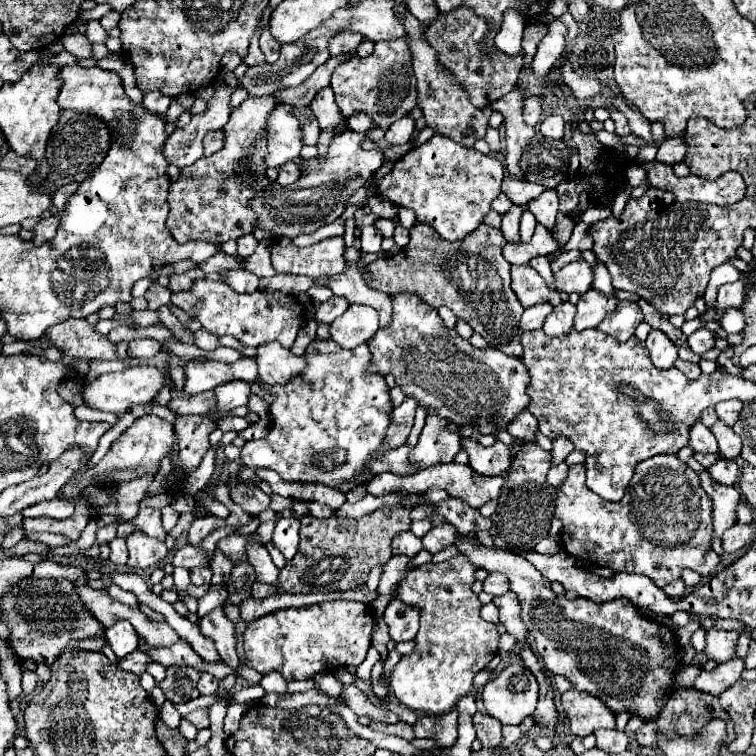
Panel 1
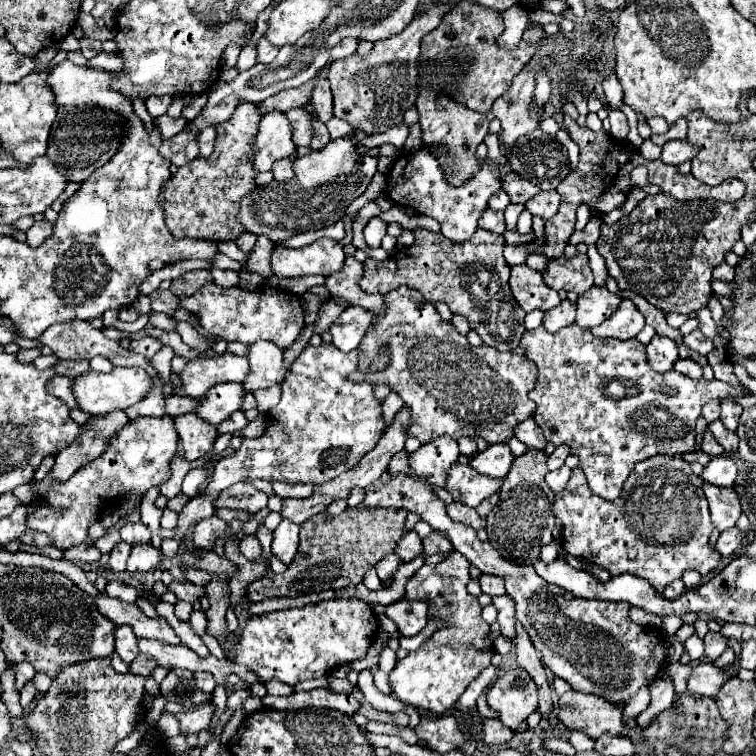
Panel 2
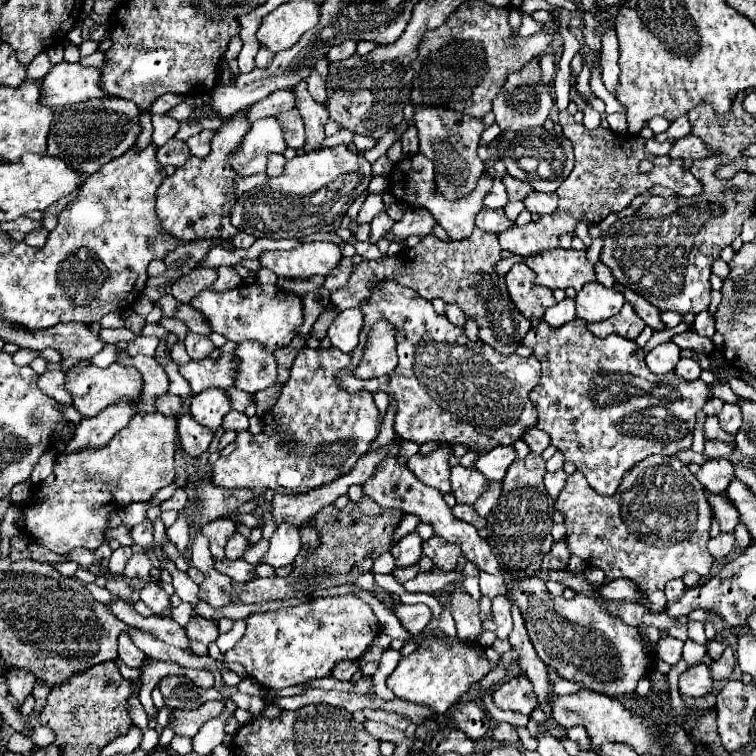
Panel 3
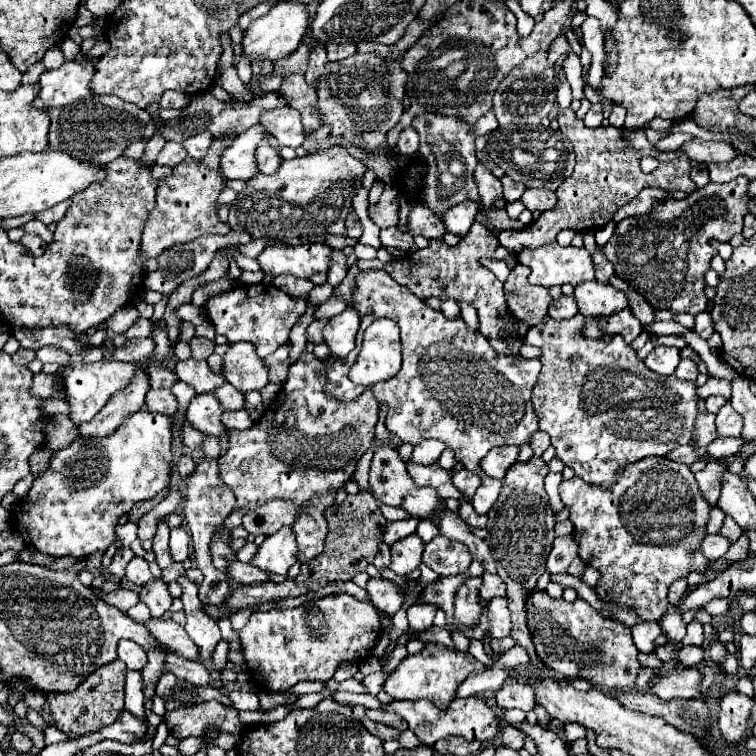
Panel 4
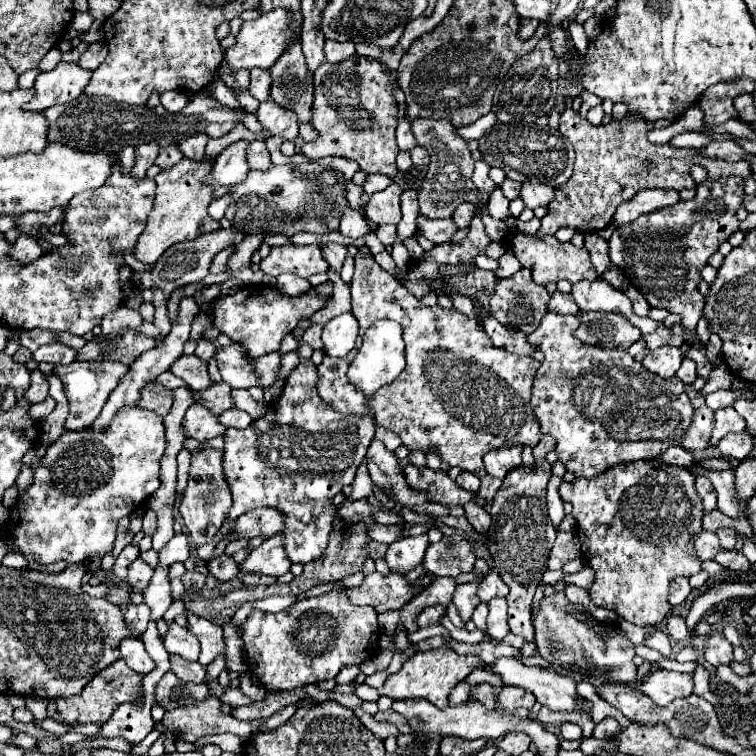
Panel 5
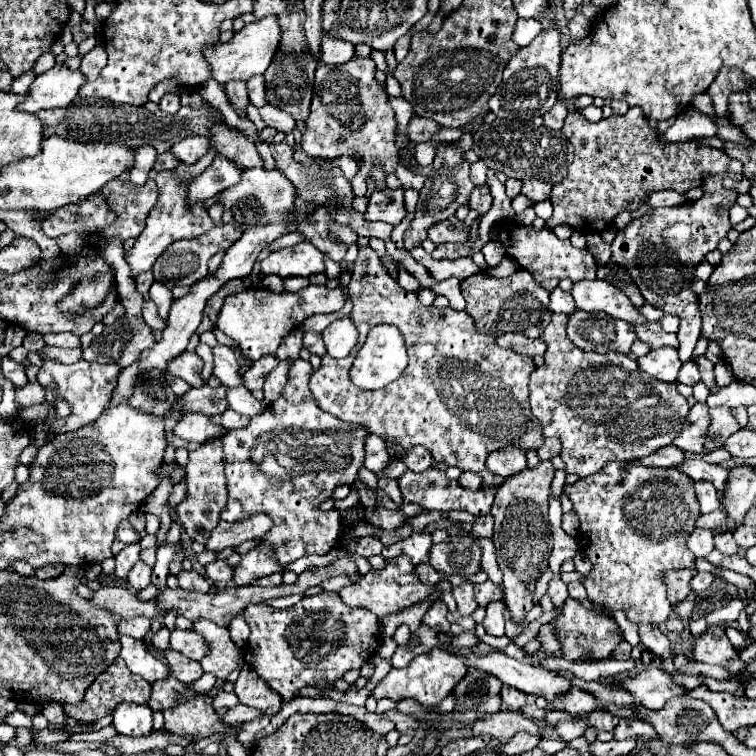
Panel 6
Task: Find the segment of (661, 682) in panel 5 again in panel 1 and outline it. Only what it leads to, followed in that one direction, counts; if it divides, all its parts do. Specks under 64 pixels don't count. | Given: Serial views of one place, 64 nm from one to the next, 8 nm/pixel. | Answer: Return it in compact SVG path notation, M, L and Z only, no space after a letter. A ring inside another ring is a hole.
M732 658L728 662L718 664L714 670L700 670L692 688L700 692L708 692L712 696L720 696L724 688L730 688L736 680L740 680L742 670L744 670L744 660Z

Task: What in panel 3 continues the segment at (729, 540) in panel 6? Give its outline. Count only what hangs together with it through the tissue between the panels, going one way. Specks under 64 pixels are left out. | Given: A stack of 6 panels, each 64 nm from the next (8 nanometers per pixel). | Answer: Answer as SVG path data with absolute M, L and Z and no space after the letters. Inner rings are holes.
M724 494L708 496L708 502L712 504L712 510L714 510L714 516L718 518L720 530L722 532L734 532L734 528L738 524L736 510L732 510L732 508L728 508L728 504L724 504Z

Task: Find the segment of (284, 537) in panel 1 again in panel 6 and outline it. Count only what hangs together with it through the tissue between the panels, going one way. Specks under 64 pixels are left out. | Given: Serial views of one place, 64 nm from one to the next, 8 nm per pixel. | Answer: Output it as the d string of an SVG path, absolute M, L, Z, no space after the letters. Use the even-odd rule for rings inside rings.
M254 548L248 554L244 554L240 564L234 568L232 582L236 586L250 586L258 578L270 576L280 570L284 570L284 568L280 568L280 564L276 564L276 560L272 560L272 548Z

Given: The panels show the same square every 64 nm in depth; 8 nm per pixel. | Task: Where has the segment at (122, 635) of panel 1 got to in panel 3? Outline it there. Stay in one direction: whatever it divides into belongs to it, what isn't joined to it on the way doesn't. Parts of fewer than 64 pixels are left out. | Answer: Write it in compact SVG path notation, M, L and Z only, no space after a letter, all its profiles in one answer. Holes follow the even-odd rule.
M128 634L118 638L118 658L126 664L126 666L134 666L140 668L144 662L144 652L140 648L136 648L136 644L132 642L132 638Z

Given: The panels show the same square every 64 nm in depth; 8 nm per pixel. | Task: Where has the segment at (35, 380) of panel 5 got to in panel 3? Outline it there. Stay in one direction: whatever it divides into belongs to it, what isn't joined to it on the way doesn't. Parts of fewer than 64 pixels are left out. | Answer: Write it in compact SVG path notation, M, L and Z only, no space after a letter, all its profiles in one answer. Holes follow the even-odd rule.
M46 370L44 374L40 374L38 378L38 388L44 390L46 396L54 398L56 402L62 402L62 404L72 404L72 396L68 394L68 390L64 388L64 372L60 370Z

